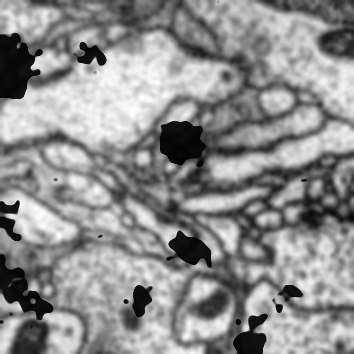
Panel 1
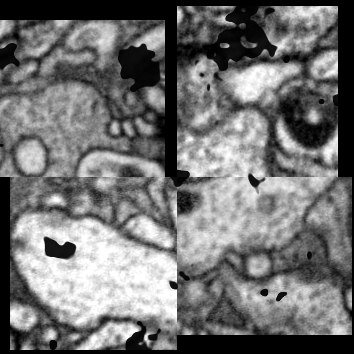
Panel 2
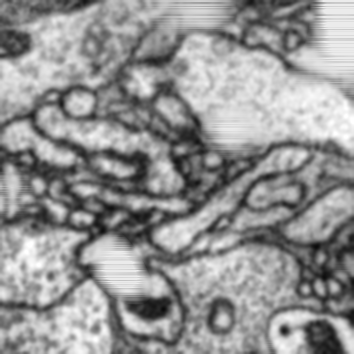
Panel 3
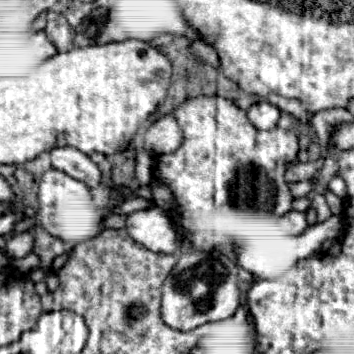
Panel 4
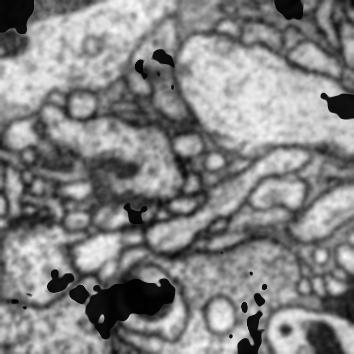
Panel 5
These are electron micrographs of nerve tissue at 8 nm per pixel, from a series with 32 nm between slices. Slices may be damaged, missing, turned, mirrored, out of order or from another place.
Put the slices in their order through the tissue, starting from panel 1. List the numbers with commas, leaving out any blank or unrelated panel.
1, 3, 5, 2, 4

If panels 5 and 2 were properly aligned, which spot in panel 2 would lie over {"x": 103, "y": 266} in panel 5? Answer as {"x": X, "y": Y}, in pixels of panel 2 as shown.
{"x": 263, "y": 94}

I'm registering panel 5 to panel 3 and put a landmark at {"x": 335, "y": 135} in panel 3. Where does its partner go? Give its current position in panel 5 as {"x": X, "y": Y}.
{"x": 335, "y": 135}

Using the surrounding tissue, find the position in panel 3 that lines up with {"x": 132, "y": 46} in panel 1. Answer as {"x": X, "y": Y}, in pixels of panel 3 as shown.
{"x": 221, "y": 46}

